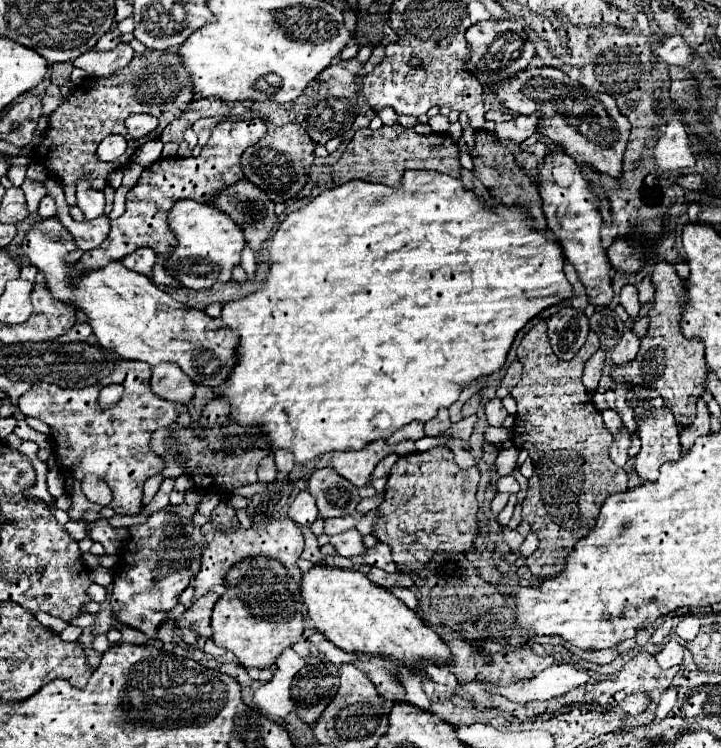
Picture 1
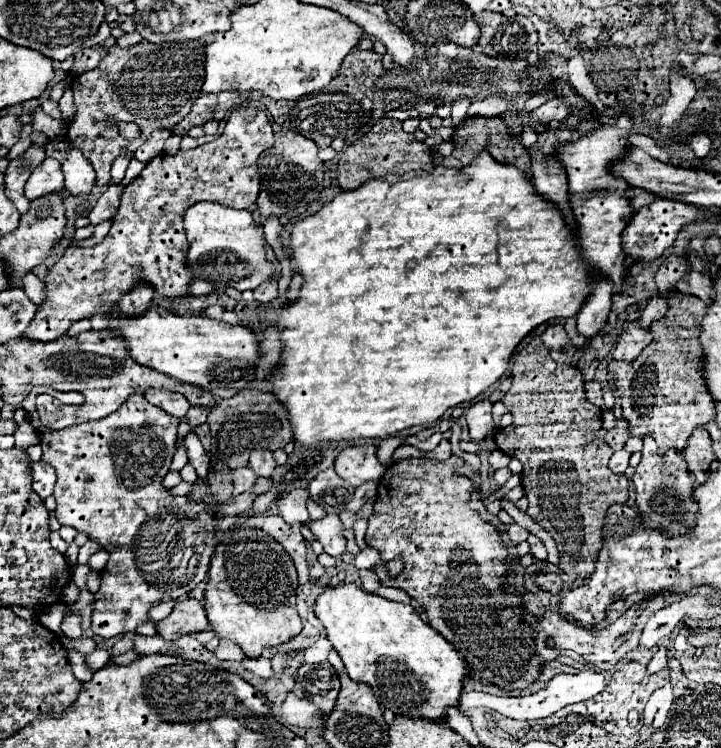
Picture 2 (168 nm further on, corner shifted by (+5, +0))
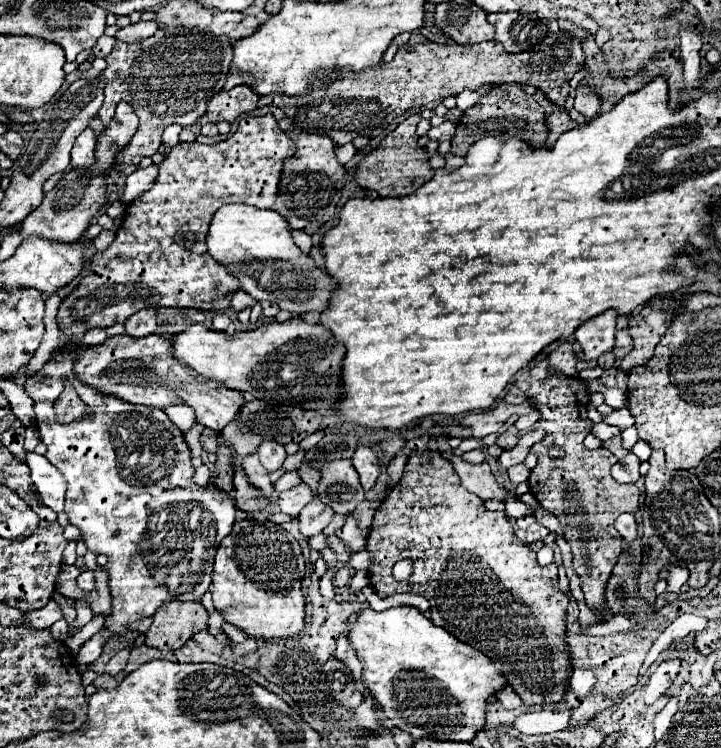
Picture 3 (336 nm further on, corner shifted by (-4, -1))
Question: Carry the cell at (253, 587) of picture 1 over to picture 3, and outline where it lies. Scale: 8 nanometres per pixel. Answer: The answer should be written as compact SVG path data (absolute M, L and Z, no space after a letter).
M239 512L237 522L229 536L219 544L215 566L213 566L213 582L211 582L211 594L213 604L225 618L225 622L237 626L247 636L253 638L289 638L299 634L305 628L305 596L301 590L301 582L305 576L305 562L301 548L297 540L287 532L279 530L275 522L269 520L255 520L259 518L253 512Z

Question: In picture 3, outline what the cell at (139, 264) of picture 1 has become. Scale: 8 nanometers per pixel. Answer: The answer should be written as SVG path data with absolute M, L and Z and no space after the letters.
M143 308L137 314L129 316L129 320L125 322L125 332L141 338L147 334L153 334L157 328L157 318L155 318L155 308Z

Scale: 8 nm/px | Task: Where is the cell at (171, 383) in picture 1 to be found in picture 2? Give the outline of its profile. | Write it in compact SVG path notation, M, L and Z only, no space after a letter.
M148 389L144 393L146 401L152 403L154 407L160 407L162 411L166 411L172 417L182 419L186 415L186 411L190 409L190 403L186 403L184 395L180 393L172 393L168 389Z

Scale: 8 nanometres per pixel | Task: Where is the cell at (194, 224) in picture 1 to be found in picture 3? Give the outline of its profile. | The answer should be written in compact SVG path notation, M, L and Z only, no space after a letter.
M245 204L221 206L207 232L207 252L235 274L241 290L251 298L275 302L293 316L315 310L323 312L335 288L335 280L319 270L313 260L295 246L289 224L285 224L275 210L261 210Z

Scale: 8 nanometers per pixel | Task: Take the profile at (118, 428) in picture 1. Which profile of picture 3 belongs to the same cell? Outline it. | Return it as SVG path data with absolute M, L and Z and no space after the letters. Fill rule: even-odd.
M63 356L61 362L51 358L43 366L45 376L49 374L51 378L45 384L27 384L25 390L35 402L37 430L41 434L41 442L47 446L45 458L57 466L67 480L65 512L69 522L81 530L89 550L109 558L105 570L109 572L113 610L105 620L105 630L125 634L133 622L153 616L155 610L169 600L185 594L187 600L201 600L211 584L217 546L233 528L235 502L227 496L227 492L215 486L199 488L193 482L195 470L191 466L189 446L183 432L165 416L163 410L113 400L113 396L101 396L101 392L93 392L65 374L65 362L69 362L69 356ZM65 378L73 382L79 398L87 402L87 416L71 424L55 422L53 412L53 402L63 392Z

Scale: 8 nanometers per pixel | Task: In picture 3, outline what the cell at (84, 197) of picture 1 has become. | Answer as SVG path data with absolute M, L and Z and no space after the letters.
M85 128L71 150L71 168L89 168L95 162L95 134L91 128Z

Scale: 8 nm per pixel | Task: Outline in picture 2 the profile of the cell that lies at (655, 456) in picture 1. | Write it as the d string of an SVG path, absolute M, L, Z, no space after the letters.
M646 437L642 461L636 467L632 481L636 487L636 509L644 515L648 527L660 527L664 535L684 535L684 531L692 531L692 523L696 523L696 501L692 499L692 491L696 485L678 451L670 449L666 455L658 455L654 439Z

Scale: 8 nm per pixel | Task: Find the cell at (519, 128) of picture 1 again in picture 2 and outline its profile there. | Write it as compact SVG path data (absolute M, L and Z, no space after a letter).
M552 99L552 101L544 103L542 107L538 107L536 111L532 111L530 119L538 121L538 123L548 123L552 119L564 121L568 115L570 115L570 105L564 99Z

